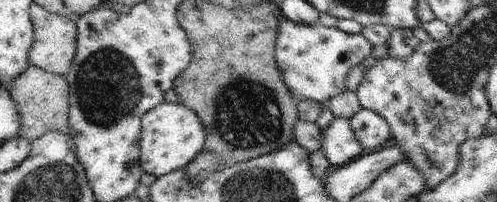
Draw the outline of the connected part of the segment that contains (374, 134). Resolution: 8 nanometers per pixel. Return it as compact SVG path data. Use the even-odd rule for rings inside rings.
M361 109L350 119L351 128L362 148L374 149L392 143L391 126L385 118L375 114L372 110Z

